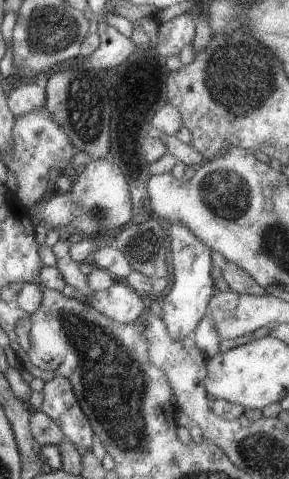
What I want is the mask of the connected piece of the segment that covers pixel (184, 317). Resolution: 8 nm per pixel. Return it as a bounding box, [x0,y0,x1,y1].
[160,222,215,340]

